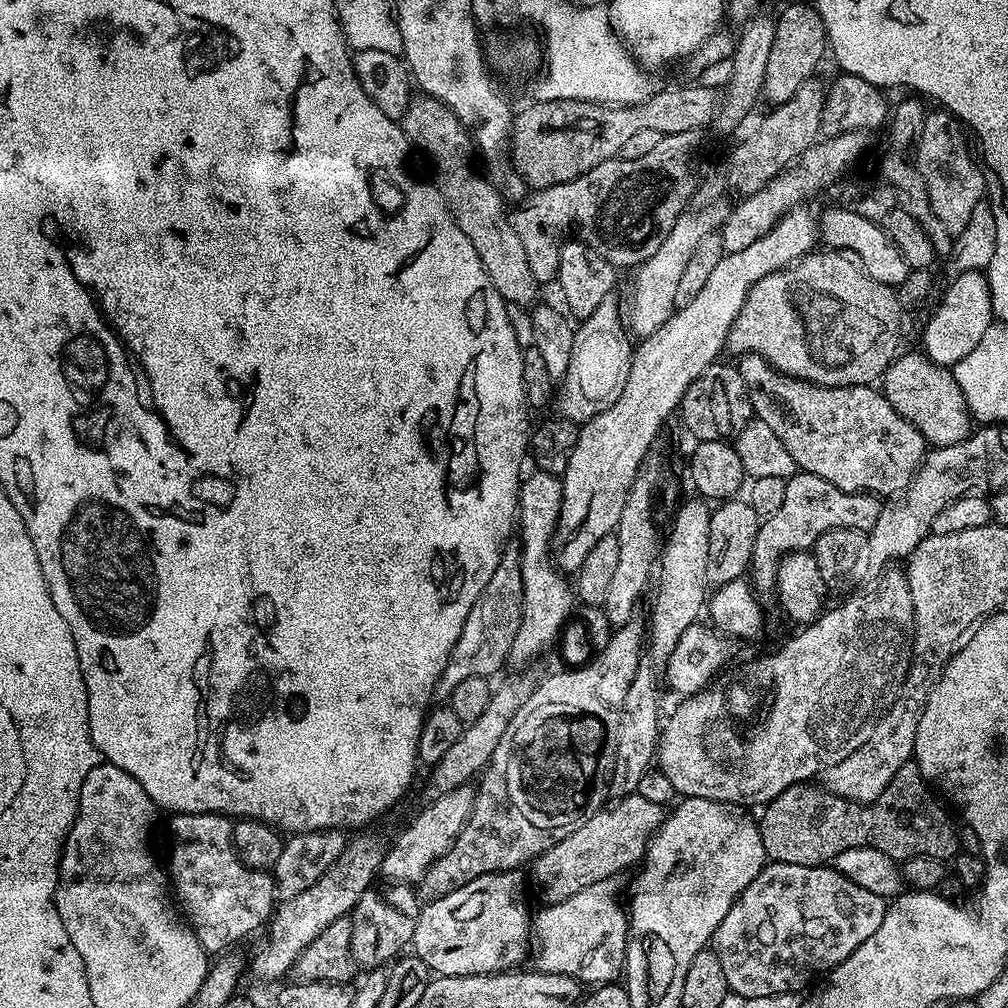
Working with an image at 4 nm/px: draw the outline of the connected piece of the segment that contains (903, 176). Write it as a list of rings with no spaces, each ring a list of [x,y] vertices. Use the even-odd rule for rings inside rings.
[[[909,98],[898,102],[891,109],[886,131],[883,133],[885,136],[884,149],[880,152],[880,176],[884,179],[881,181],[887,187],[896,191],[896,203],[903,206],[906,214],[910,214],[910,218],[914,218],[918,222],[918,226],[922,226],[922,230],[926,230],[926,238],[930,238],[934,250],[938,254],[947,254],[952,248],[953,233],[948,232],[946,226],[942,226],[942,222],[934,214],[934,210],[930,206],[926,178],[922,178],[922,174],[916,169],[914,163],[916,139],[922,134],[926,115],[926,107],[924,108],[923,103],[925,104],[923,99]]]

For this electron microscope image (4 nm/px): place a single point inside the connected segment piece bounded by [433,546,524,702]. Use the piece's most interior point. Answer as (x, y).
(483, 647)

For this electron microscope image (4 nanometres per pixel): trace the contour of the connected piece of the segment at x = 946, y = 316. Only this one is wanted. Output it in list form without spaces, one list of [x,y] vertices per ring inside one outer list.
[[[983,271],[960,273],[951,277],[948,289],[940,300],[940,305],[932,312],[932,317],[924,324],[923,355],[934,364],[951,366],[958,363],[978,342],[982,342],[982,334],[994,323],[991,308],[990,286],[988,277]]]

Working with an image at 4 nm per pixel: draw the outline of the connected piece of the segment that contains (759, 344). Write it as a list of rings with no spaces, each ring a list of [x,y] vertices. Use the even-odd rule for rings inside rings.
[[[813,250],[807,256],[803,256],[801,260],[797,260],[795,264],[788,265],[787,268],[766,274],[754,287],[748,291],[746,302],[742,306],[742,310],[738,310],[738,318],[734,318],[734,324],[730,326],[728,340],[726,343],[727,351],[733,352],[736,358],[755,354],[766,358],[766,362],[770,362],[778,369],[779,372],[785,372],[788,376],[793,376],[799,380],[809,380],[811,384],[821,384],[822,386],[850,386],[856,384],[875,385],[884,375],[889,364],[896,359],[898,349],[900,347],[900,315],[902,309],[896,290],[893,285],[883,284],[874,278],[870,278],[867,272],[860,267],[855,259],[849,258],[840,250]]]

